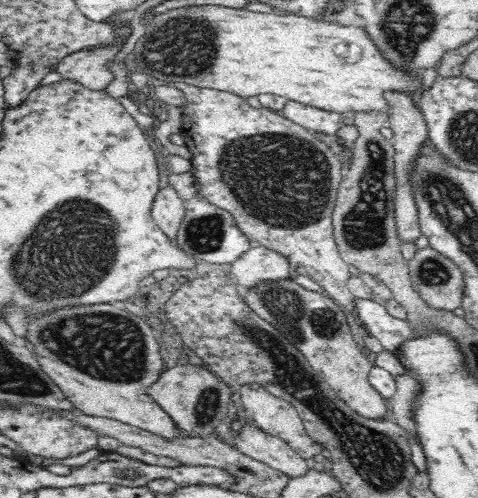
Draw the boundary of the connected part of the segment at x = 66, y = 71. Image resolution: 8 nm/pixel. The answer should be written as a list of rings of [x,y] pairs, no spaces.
[[[102,50],[98,54],[74,54],[70,58],[64,58],[64,62],[60,62],[52,74],[56,74],[62,82],[70,82],[84,90],[104,92],[114,80],[114,72],[106,68],[106,62],[110,62],[116,54],[118,52],[114,50]]]

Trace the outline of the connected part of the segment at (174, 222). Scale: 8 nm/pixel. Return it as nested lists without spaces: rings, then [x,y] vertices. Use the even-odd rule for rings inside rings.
[[[172,184],[162,186],[152,202],[152,218],[158,224],[158,228],[162,228],[174,240],[184,216],[186,216],[186,200],[182,200],[182,196]]]

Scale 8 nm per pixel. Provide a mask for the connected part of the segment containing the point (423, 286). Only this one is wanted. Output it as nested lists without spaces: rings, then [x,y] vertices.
[[[430,248],[416,252],[416,258],[408,264],[408,276],[412,290],[424,306],[444,312],[460,308],[460,270]]]

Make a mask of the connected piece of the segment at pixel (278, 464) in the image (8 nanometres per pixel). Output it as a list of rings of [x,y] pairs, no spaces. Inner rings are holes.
[[[244,426],[244,432],[240,434],[240,438],[236,438],[236,448],[242,454],[250,456],[252,460],[278,470],[288,480],[304,478],[312,470],[308,460],[302,458],[286,442],[278,438],[270,438],[268,434],[262,434],[254,428],[250,430],[248,426]]]

